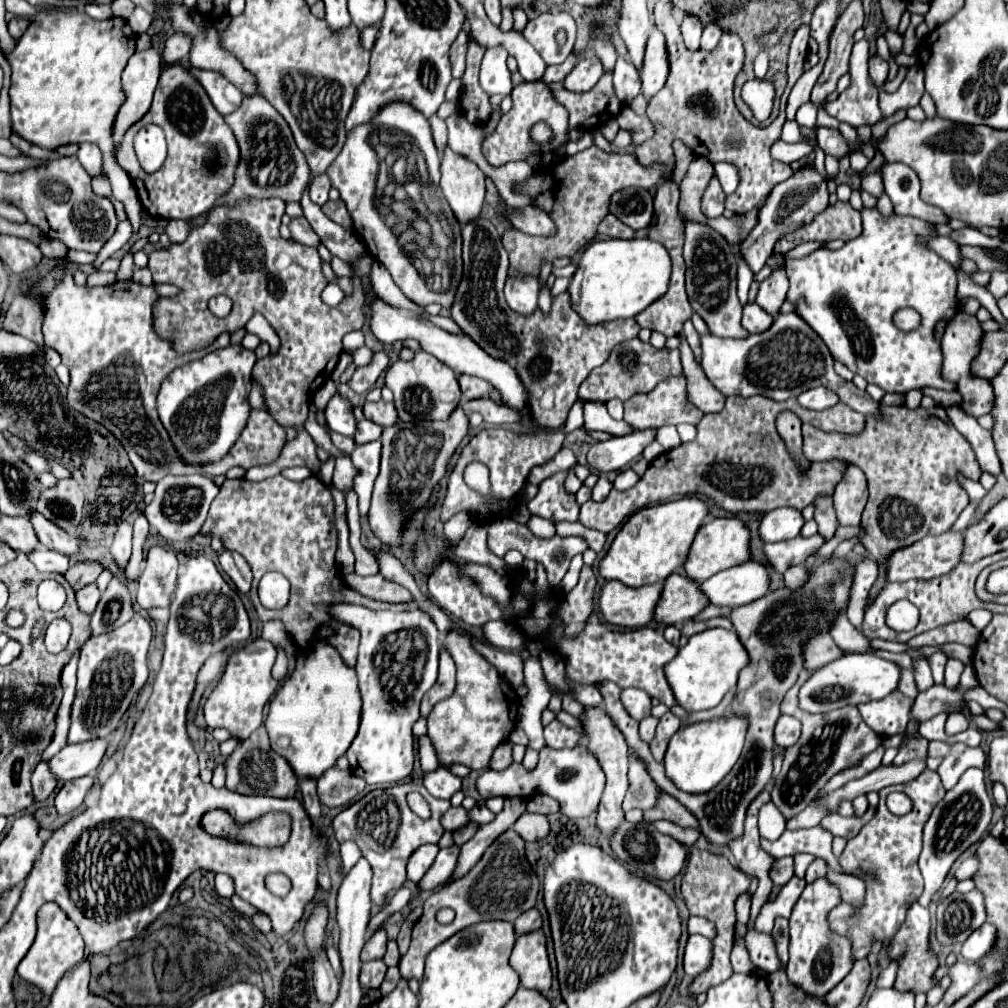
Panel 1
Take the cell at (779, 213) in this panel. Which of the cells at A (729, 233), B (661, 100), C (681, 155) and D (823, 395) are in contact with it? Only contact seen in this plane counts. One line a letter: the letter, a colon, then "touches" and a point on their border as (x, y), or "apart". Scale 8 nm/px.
A: touches (755, 226)
B: touches (775, 186)
C: apart
D: apart

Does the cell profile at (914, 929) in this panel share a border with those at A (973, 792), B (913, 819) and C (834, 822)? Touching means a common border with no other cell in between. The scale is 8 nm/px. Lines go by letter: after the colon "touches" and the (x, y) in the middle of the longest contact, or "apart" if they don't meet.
A: touches (921, 904)
B: touches (905, 918)
C: apart

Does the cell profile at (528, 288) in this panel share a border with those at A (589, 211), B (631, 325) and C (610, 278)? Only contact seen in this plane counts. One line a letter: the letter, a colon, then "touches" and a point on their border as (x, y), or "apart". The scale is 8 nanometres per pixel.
A: touches (522, 277)
B: touches (511, 308)
C: apart

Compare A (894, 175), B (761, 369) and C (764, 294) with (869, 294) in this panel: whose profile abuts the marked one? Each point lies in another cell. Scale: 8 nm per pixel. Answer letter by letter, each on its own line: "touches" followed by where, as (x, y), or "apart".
A: touches (914, 216)
B: touches (815, 333)
C: touches (788, 283)

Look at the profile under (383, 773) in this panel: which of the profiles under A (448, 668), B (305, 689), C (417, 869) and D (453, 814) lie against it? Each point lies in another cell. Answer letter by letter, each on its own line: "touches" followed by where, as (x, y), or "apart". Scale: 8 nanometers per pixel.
A: touches (433, 684)
B: touches (361, 709)
C: apart
D: apart

